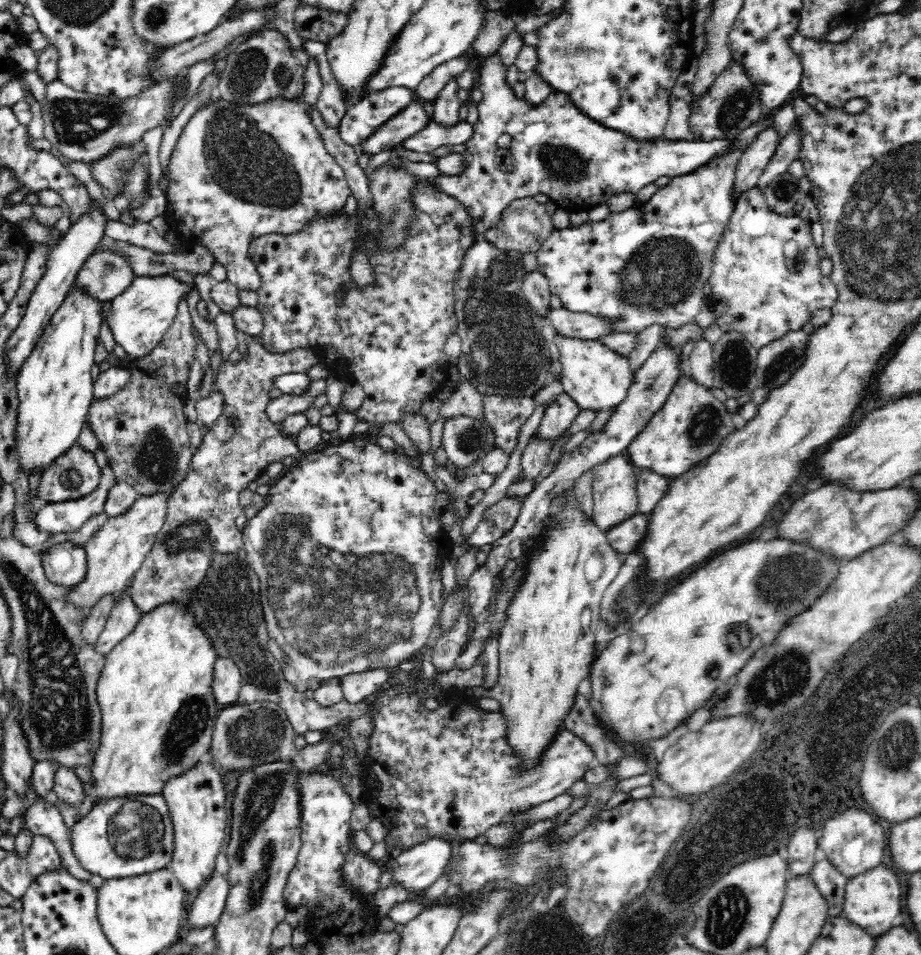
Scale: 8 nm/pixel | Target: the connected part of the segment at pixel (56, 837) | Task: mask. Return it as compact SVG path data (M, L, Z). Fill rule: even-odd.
M38 799L27 808L25 824L34 835L46 836L54 844L64 868L73 878L89 881L93 875L88 873L75 858L64 818L54 804Z

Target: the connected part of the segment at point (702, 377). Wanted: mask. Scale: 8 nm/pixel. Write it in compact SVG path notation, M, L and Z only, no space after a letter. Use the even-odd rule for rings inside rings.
M700 339L686 363L687 375L702 386L711 389L713 387L713 348L712 343Z

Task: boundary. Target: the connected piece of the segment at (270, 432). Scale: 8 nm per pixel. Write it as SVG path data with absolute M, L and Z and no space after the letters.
M247 336L242 340L242 360L230 362L222 360L218 368L218 378L214 386L222 394L224 405L222 414L212 428L210 434L204 434L192 457L191 469L188 476L177 486L167 499L166 518L162 528L157 532L156 540L146 554L144 562L136 571L128 585L131 599L136 603L141 613L150 612L158 604L164 604L168 600L185 600L193 608L199 624L205 628L206 635L214 642L217 655L228 656L234 659L242 675L242 682L236 705L247 705L253 702L273 702L283 708L287 719L292 723L297 734L305 734L308 731L325 732L330 726L348 720L348 736L350 744L354 746L358 758L367 756L370 750L371 736L374 732L373 716L379 705L378 694L364 701L348 702L346 699L329 707L322 707L314 699L305 697L305 693L296 691L292 684L288 683L280 671L280 663L268 649L266 644L270 640L266 633L266 621L262 607L260 606L260 587L258 575L250 568L243 543L243 532L236 527L236 518L242 512L239 503L240 492L248 491L248 484L257 480L265 468L273 462L281 462L286 456L298 456L300 449L288 436L284 435L278 424L272 423L265 414L265 408L269 404L268 394L275 388L274 380L278 376L293 373L308 373L312 366L319 365L320 361L316 353L310 348L294 349L286 353L270 353L261 341L254 336Z

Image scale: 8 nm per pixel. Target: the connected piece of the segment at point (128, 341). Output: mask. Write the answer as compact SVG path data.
M172 274L162 276L138 276L132 284L118 296L114 296L110 312L108 312L108 324L114 335L115 342L120 344L131 361L142 360L154 352L154 348L161 344L166 331L174 322L177 313L177 305L180 296L194 289L188 283L184 283Z

